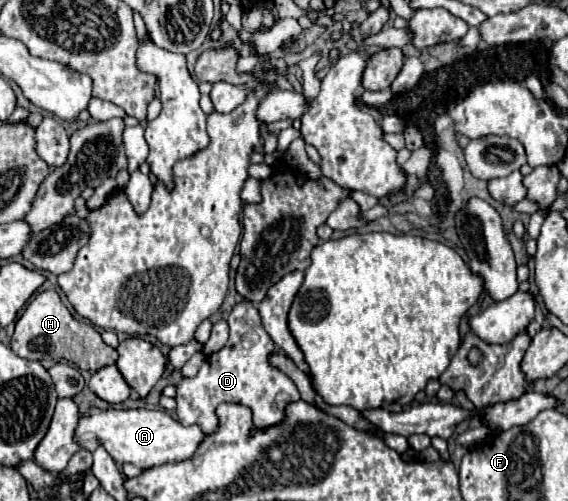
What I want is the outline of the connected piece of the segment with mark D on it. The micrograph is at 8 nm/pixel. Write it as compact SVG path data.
M241 302L233 308L227 322L231 328L227 344L203 362L197 376L183 378L177 384L175 400L177 400L179 422L183 426L197 424L205 434L217 430L215 408L221 402L235 402L249 406L253 410L253 422L255 422L253 426L267 428L283 420L283 408L289 402L299 400L295 384L283 372L269 366L267 362L267 356L275 350L275 344L267 336L257 308L251 302Z

